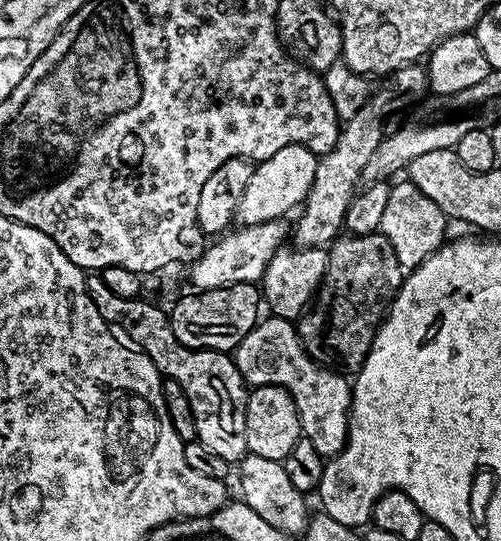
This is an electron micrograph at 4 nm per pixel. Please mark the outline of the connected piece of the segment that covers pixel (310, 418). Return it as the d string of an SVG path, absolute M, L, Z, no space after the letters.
M268 314L242 338L234 359L245 384L261 388L269 384L285 388L294 398L303 439L314 442L314 450L325 458L337 456L348 437L348 411L352 409L352 384L347 375L325 368L312 359L300 341L297 325Z

